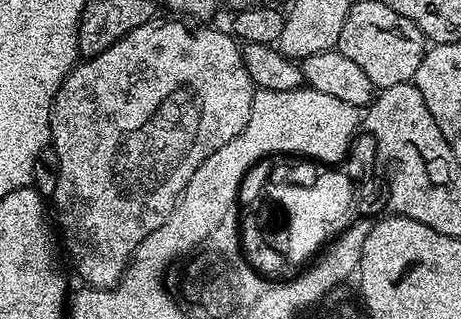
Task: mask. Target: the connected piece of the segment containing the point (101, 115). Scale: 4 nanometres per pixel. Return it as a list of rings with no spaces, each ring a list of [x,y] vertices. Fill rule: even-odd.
[[[181,18],[161,19],[151,19],[143,26],[131,30],[126,36],[119,38],[119,42],[103,50],[103,54],[82,59],[69,73],[68,78],[61,83],[53,99],[49,135],[51,147],[55,150],[55,154],[59,154],[59,186],[55,186],[51,208],[52,211],[53,208],[57,211],[55,224],[59,229],[64,251],[65,248],[69,251],[69,260],[73,263],[74,270],[85,279],[84,283],[90,288],[110,289],[119,283],[129,261],[133,258],[133,252],[141,245],[143,238],[147,238],[147,234],[155,234],[155,230],[159,230],[159,226],[163,226],[167,218],[171,218],[171,210],[175,210],[177,201],[189,184],[191,174],[195,174],[195,170],[199,170],[199,166],[207,162],[211,154],[221,151],[223,146],[231,142],[231,138],[239,135],[247,126],[247,118],[251,118],[253,113],[255,85],[251,82],[247,66],[241,57],[241,44],[228,31],[225,33],[217,28],[209,28],[213,26],[190,26]]]

